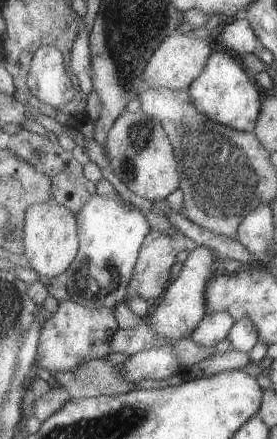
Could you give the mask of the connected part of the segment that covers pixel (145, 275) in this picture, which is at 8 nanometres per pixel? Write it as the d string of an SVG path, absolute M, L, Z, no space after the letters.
M175 228L172 231L166 232L158 231L158 229L149 229L149 233L145 235L141 249L139 250L137 261L135 262L135 269L133 270L127 295L123 303L131 295L139 295L146 302L150 302L160 295L160 293L164 292L164 285L168 281L168 272L170 267L176 262L176 254L183 250L186 252L193 251L197 246Z

